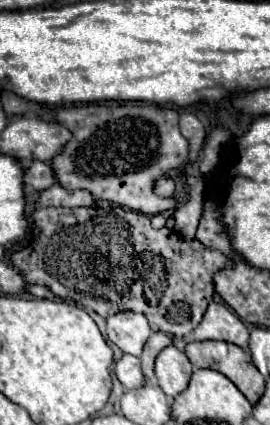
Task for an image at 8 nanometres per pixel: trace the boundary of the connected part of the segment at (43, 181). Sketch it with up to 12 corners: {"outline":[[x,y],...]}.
{"outline":[[32,161],[24,181],[38,191],[58,183],[52,165]]}

